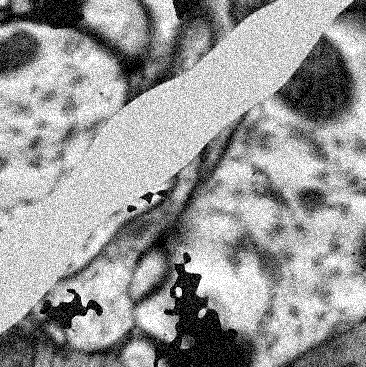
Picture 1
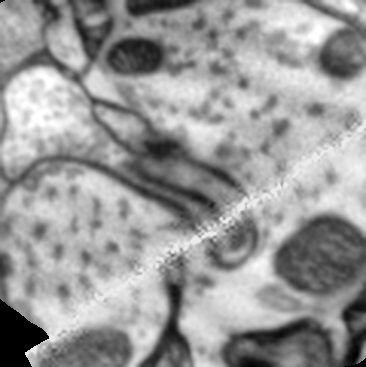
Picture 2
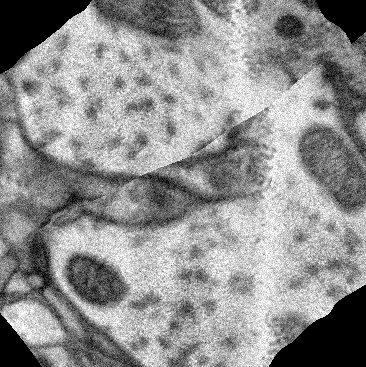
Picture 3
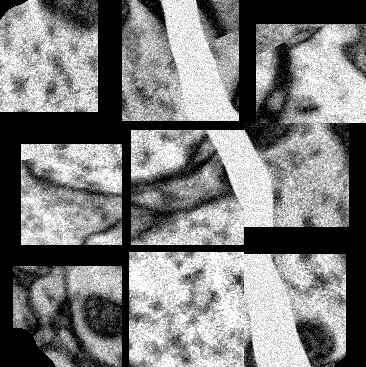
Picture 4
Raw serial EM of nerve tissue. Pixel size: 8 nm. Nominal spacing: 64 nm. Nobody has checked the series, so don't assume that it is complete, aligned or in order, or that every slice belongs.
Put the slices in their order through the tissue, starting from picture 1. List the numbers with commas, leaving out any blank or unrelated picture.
1, 2, 4, 3

